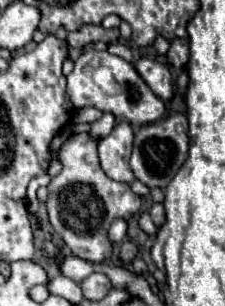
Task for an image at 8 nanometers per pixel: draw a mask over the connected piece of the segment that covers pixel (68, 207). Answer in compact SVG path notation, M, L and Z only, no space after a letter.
M90 133L70 135L60 149L62 171L52 177L48 183L48 199L46 209L50 215L50 223L56 233L64 239L64 243L72 249L72 253L90 263L102 263L112 255L112 243L106 237L106 225L116 217L130 219L140 213L140 197L132 193L132 189L124 183L116 183L98 165L96 153L96 137Z

